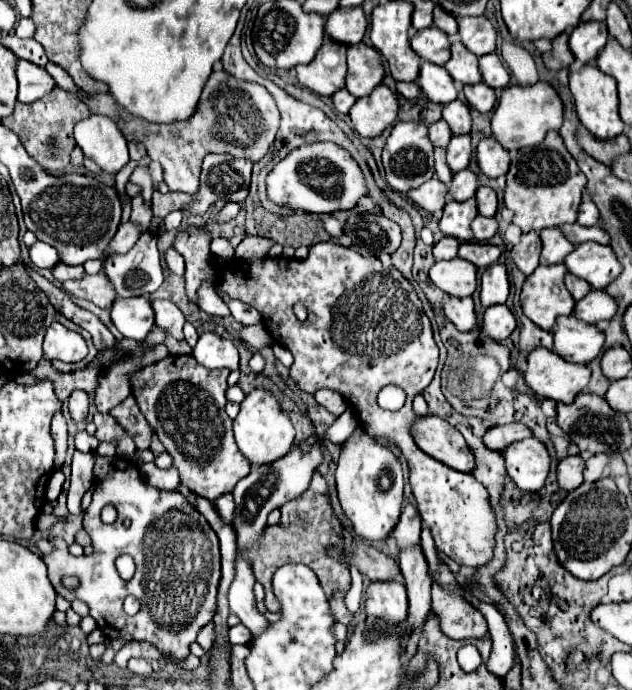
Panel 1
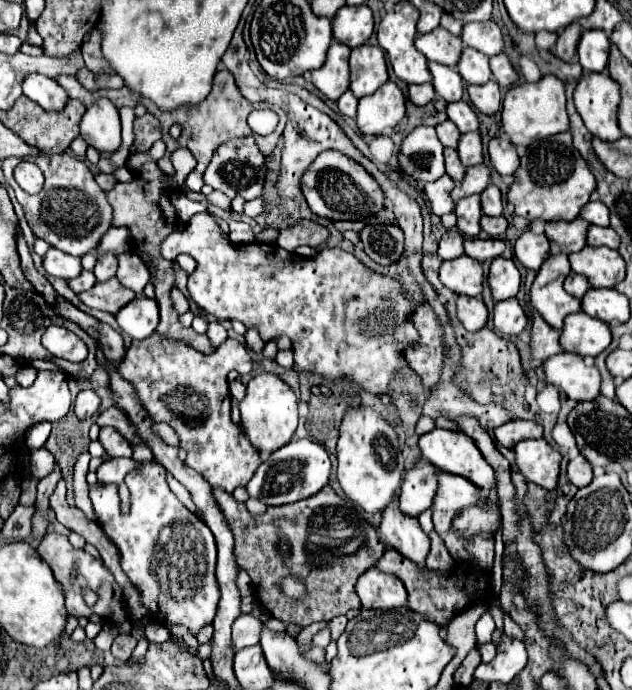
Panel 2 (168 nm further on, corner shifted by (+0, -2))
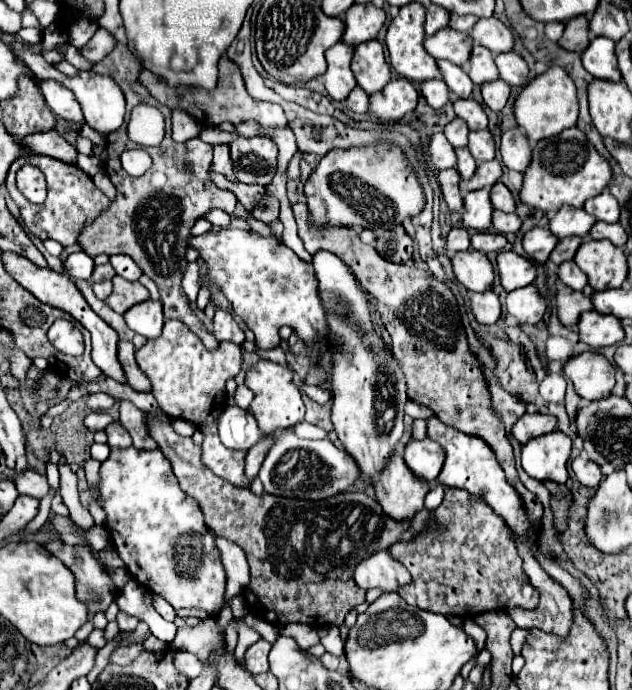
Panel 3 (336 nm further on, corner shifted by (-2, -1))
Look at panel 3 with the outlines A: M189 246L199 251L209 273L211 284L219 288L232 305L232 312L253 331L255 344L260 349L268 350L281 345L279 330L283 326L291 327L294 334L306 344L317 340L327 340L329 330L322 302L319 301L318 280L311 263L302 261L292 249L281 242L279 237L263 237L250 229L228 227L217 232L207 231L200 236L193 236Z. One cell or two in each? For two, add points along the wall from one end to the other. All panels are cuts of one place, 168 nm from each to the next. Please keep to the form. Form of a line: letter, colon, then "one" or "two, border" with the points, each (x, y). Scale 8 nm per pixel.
A: one

